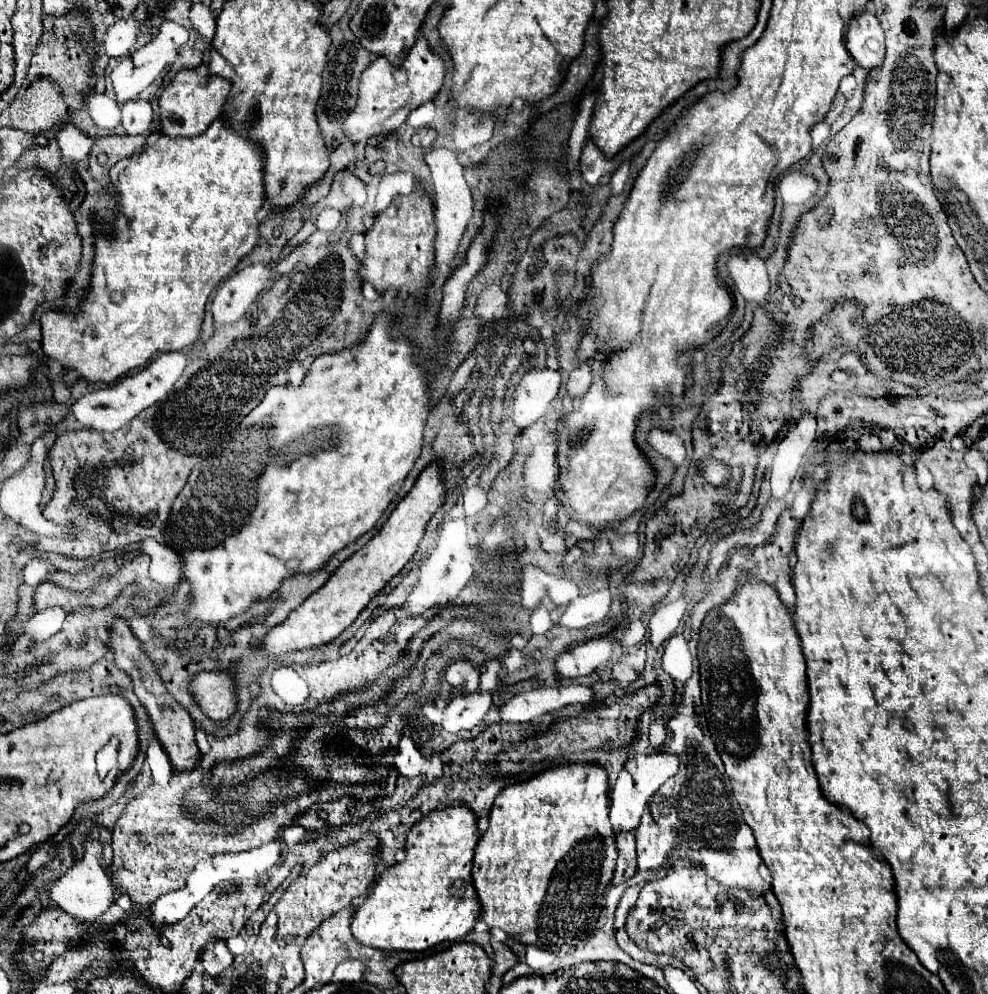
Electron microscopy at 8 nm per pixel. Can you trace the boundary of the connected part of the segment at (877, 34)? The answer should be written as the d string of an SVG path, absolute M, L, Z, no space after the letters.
M859 12L851 16L845 42L857 66L871 70L883 62L885 56L883 28L875 12Z

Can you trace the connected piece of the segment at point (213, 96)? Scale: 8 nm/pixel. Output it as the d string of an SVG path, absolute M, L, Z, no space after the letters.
M183 68L171 80L171 84L161 92L159 98L159 116L161 132L167 136L197 136L207 130L207 126L221 116L223 104L231 90L231 82L225 78L207 76L199 68Z

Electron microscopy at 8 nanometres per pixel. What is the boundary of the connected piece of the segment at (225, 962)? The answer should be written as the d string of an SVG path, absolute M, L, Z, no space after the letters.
M217 942L215 948L207 950L201 954L201 962L205 966L205 972L213 978L217 978L219 974L223 974L231 964L233 964L233 956L227 950L225 942Z

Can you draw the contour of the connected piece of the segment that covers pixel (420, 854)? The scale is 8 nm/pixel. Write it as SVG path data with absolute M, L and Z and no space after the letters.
M465 804L445 806L443 810L429 812L421 822L417 822L407 834L405 860L389 866L379 878L373 892L357 908L351 924L353 936L371 948L381 950L411 950L421 952L445 940L463 938L473 924L481 918L481 902L477 898L471 866L473 866L473 848L479 842L479 826L473 810Z

